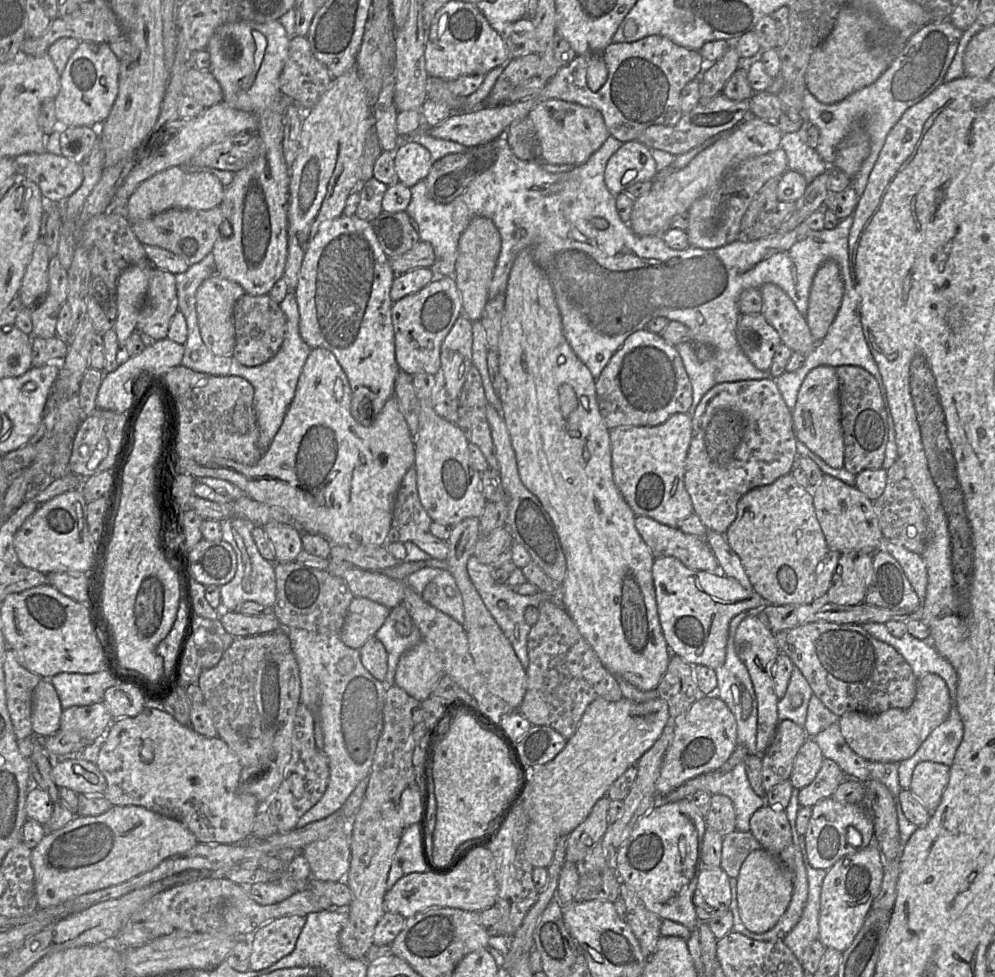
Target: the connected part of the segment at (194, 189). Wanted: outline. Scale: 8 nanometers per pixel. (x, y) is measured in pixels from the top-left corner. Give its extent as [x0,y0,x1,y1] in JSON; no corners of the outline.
[127,166,225,224]

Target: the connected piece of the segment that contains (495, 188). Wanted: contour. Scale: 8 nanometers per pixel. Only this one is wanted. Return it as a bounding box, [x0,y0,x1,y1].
[406,135,886,417]

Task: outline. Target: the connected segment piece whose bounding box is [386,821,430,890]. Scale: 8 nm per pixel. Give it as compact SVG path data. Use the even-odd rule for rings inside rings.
M415 823L402 833L399 845L393 856L388 874L386 889L391 889L403 876L417 872L427 872L430 866L424 856L421 844L420 824Z

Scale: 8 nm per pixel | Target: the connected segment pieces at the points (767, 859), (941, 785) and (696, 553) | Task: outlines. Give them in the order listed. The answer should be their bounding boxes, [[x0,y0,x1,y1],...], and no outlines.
[[737,848,793,933],[909,761,949,813],[635,515,720,572]]

